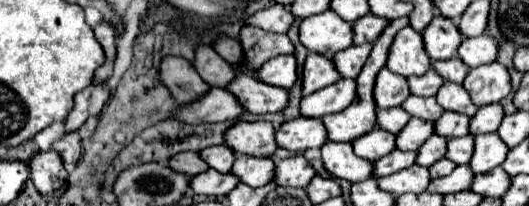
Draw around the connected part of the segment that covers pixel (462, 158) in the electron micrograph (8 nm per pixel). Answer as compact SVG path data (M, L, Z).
M471 135L447 141L447 155L445 157L449 161L453 161L455 165L467 165L471 155L473 155L473 137Z

